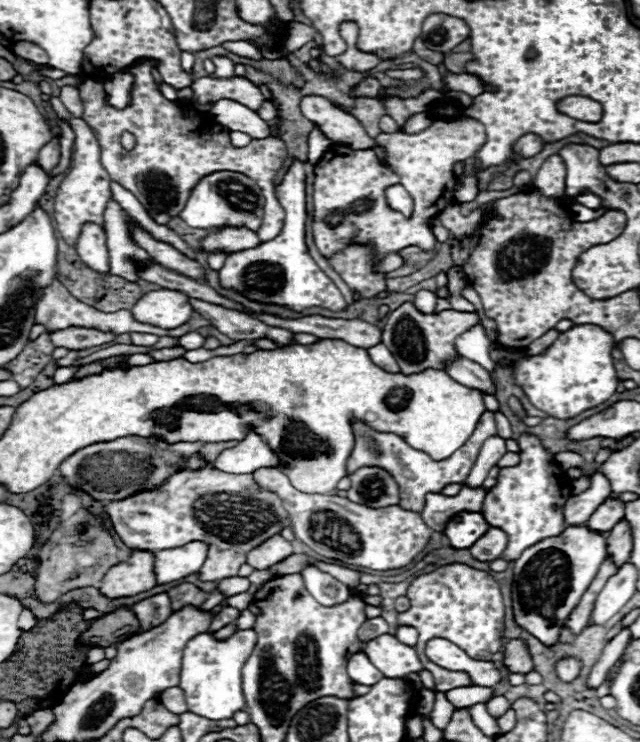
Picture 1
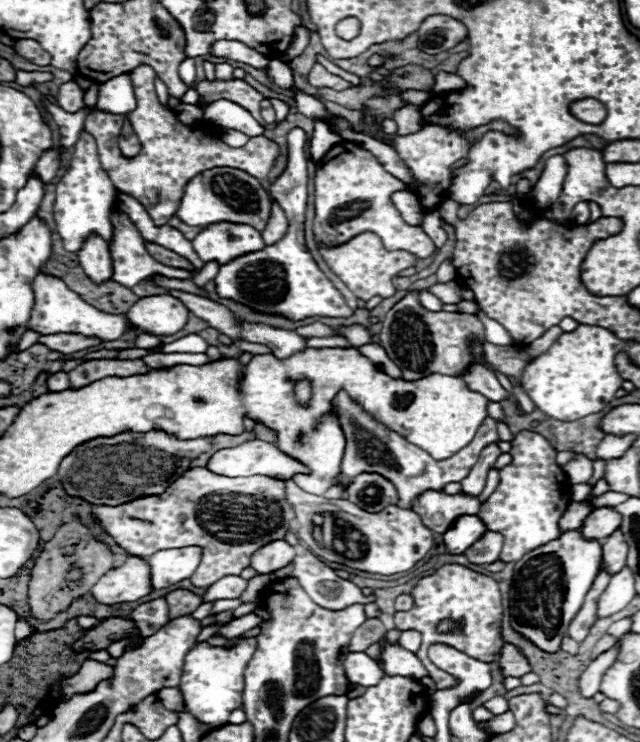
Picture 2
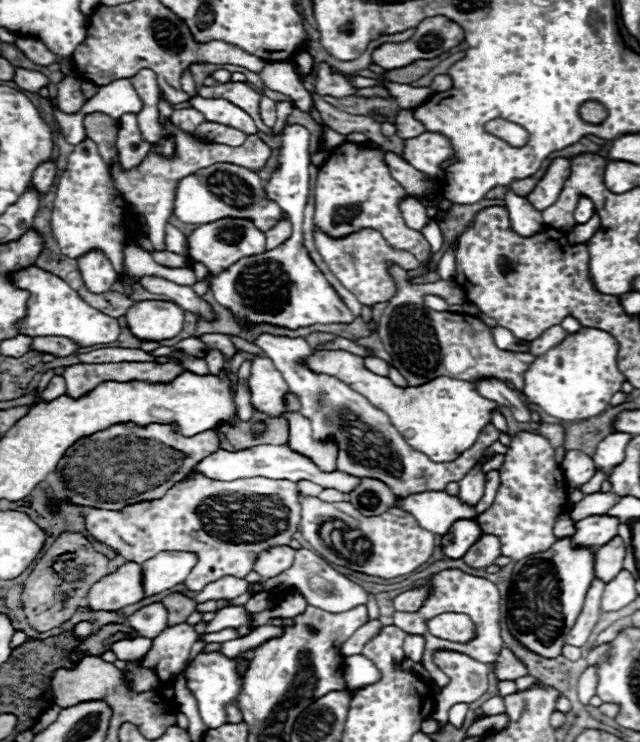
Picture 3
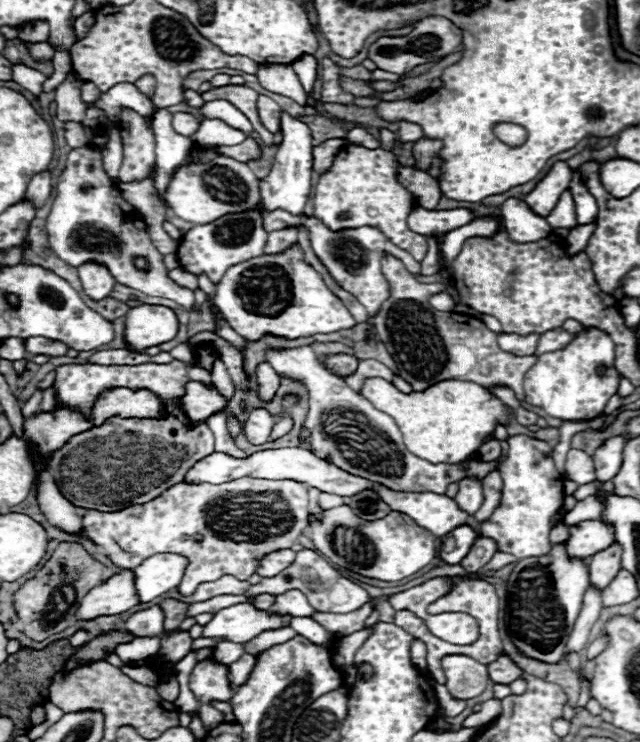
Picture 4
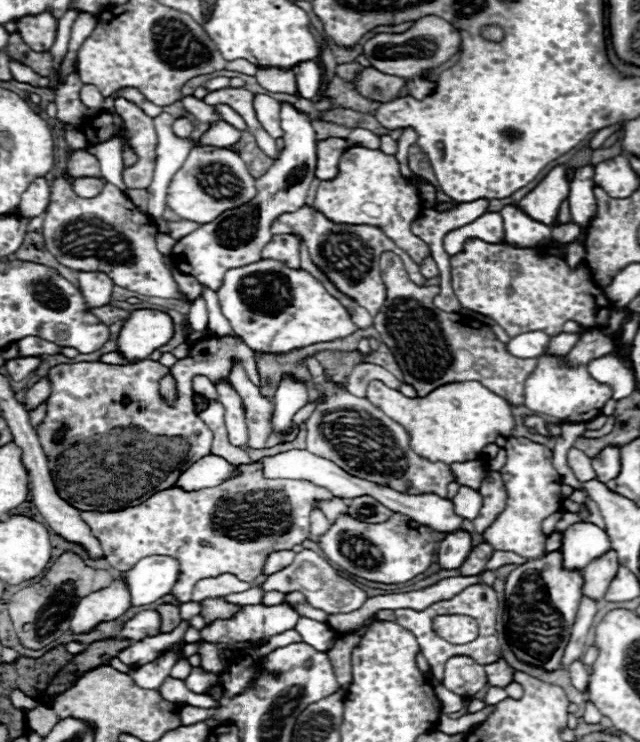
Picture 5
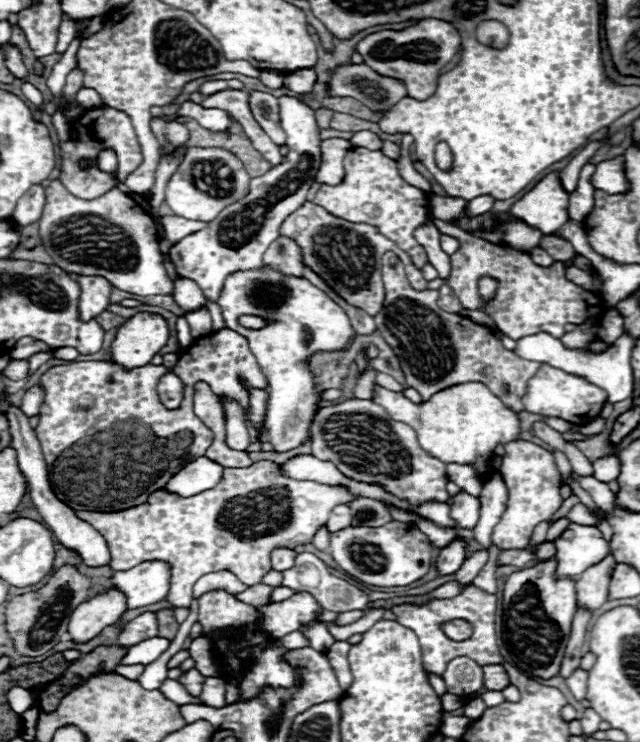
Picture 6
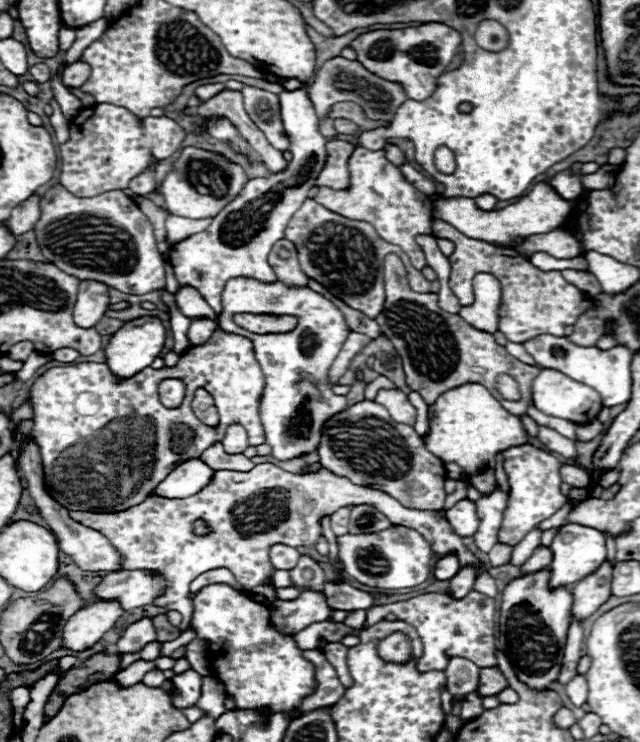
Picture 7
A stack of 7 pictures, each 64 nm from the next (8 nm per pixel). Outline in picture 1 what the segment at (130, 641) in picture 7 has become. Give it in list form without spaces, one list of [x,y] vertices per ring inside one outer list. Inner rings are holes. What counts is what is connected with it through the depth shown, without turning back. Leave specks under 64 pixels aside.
[[[166,592],[162,594],[156,594],[152,598],[146,598],[142,602],[138,602],[132,612],[136,614],[138,622],[140,622],[140,628],[142,630],[150,630],[154,626],[160,626],[164,622],[164,618],[168,618],[172,614],[172,608],[170,608],[170,598]]]

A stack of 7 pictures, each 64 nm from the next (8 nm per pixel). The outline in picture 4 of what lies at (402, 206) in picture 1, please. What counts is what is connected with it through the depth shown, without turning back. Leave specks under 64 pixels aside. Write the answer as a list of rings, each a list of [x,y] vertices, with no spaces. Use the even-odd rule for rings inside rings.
[[[416,206],[408,216],[408,226],[412,232],[422,236],[438,236],[438,242],[442,242],[442,236],[454,228],[460,228],[474,220],[474,214],[466,208],[456,210],[444,210],[444,212],[432,212]]]

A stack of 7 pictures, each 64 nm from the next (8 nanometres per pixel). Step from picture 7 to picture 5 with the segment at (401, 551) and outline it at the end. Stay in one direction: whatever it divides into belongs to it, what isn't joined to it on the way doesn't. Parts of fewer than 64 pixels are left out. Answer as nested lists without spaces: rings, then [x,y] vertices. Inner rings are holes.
[[[394,514],[388,522],[376,526],[344,516],[322,536],[320,548],[332,564],[338,564],[354,576],[380,584],[402,584],[428,570],[434,556],[434,538],[428,528],[412,522],[404,514]]]

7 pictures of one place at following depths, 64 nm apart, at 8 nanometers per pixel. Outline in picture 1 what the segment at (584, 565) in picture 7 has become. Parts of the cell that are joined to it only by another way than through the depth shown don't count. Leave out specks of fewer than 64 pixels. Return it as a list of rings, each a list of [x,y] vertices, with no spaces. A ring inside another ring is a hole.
[[[606,500],[600,508],[596,508],[592,518],[586,522],[588,528],[596,530],[600,534],[610,532],[624,518],[622,506],[624,506],[624,502],[620,502],[620,500]]]

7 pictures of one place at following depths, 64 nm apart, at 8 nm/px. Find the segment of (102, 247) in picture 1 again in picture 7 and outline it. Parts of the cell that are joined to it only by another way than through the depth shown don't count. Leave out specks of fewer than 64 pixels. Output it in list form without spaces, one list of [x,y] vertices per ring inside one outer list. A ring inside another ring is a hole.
[[[80,282],[78,298],[72,308],[74,324],[80,328],[94,328],[108,310],[108,298],[108,286],[100,286],[100,282]]]

